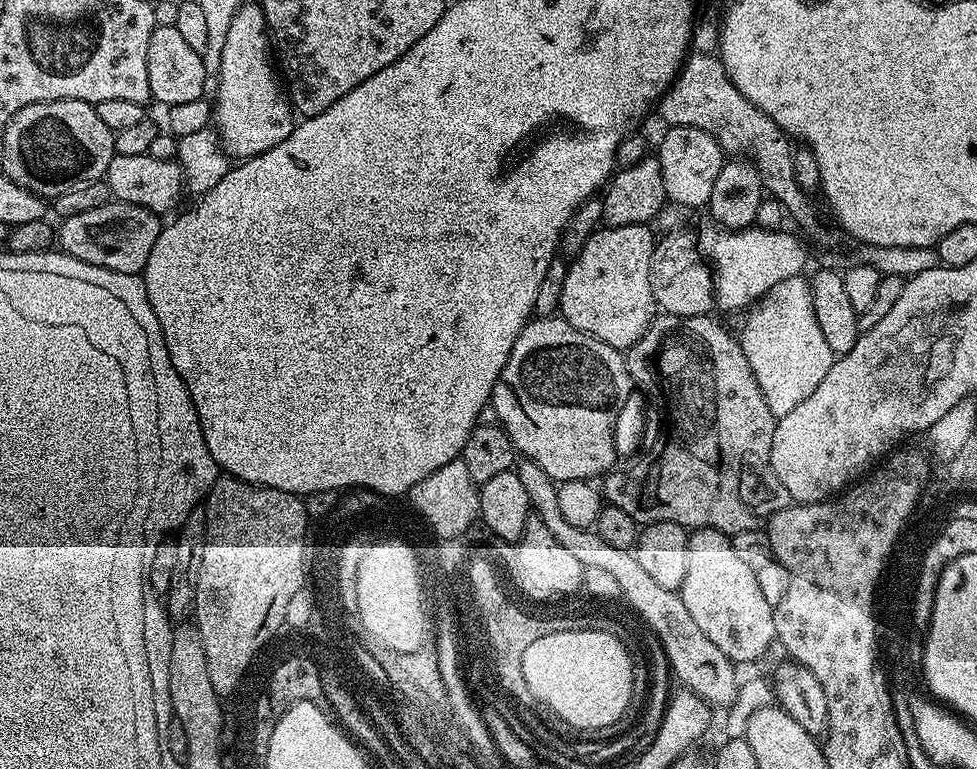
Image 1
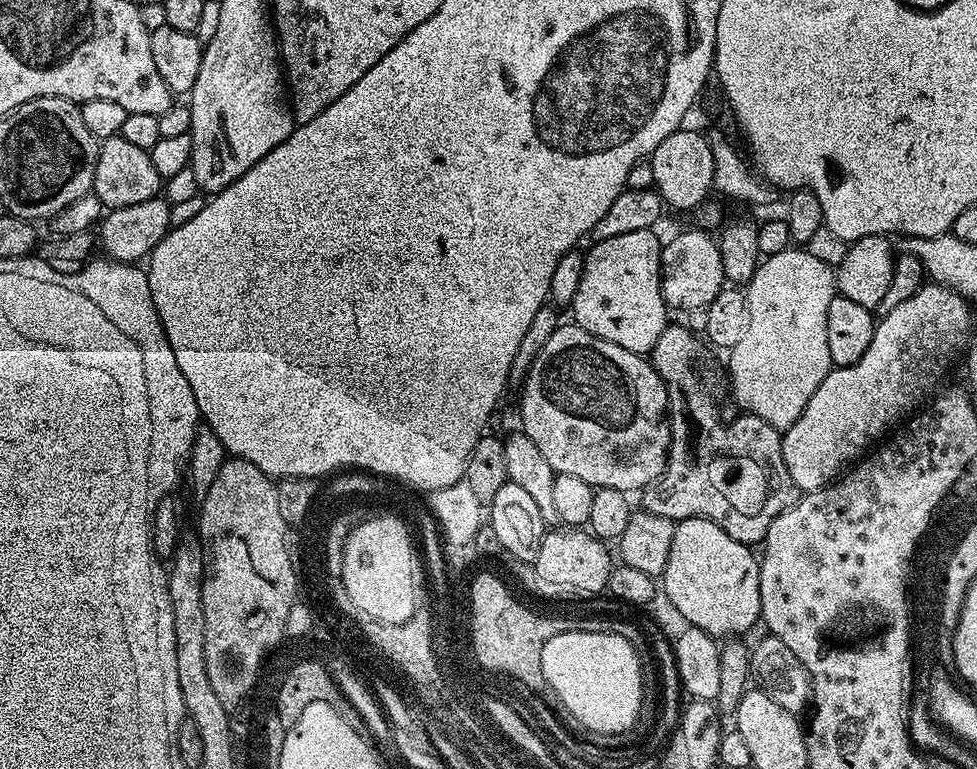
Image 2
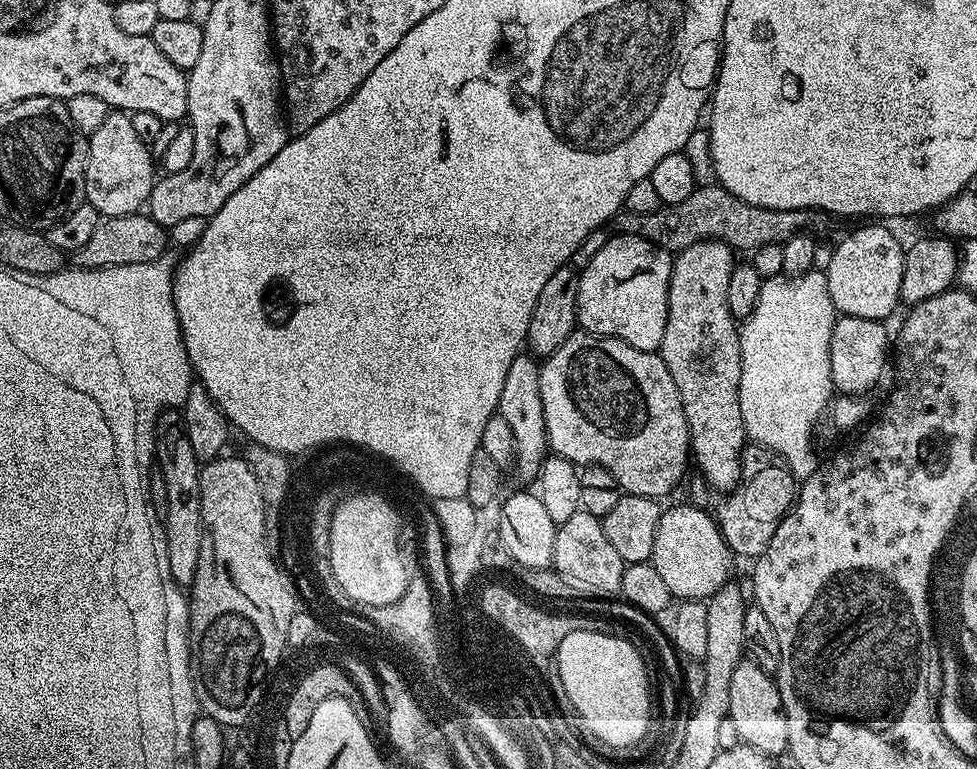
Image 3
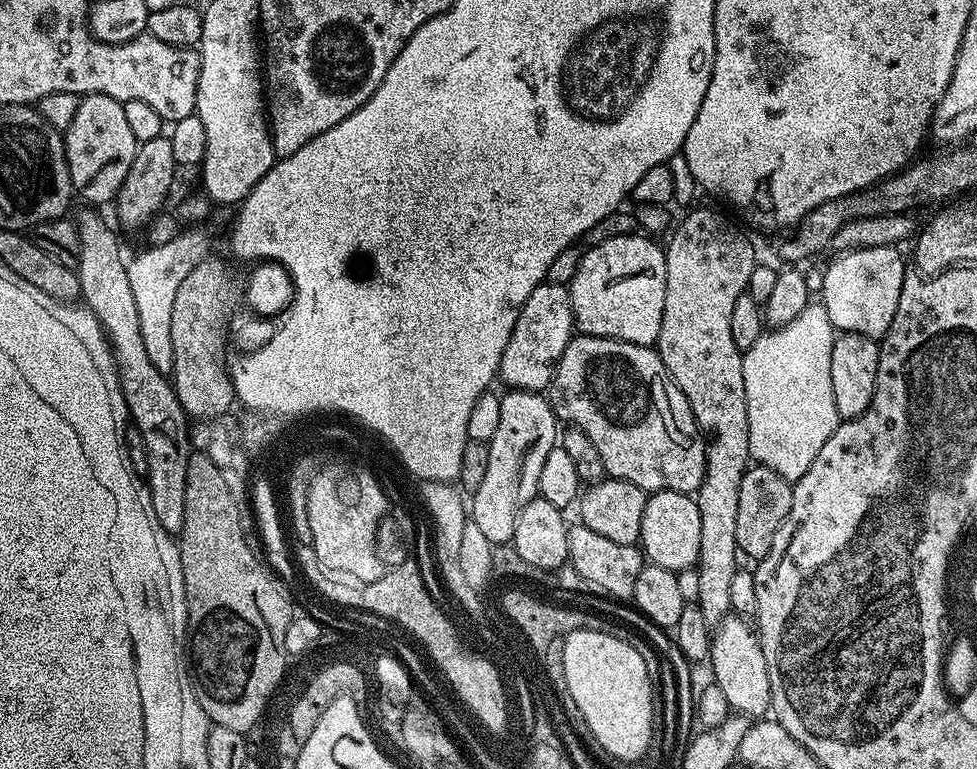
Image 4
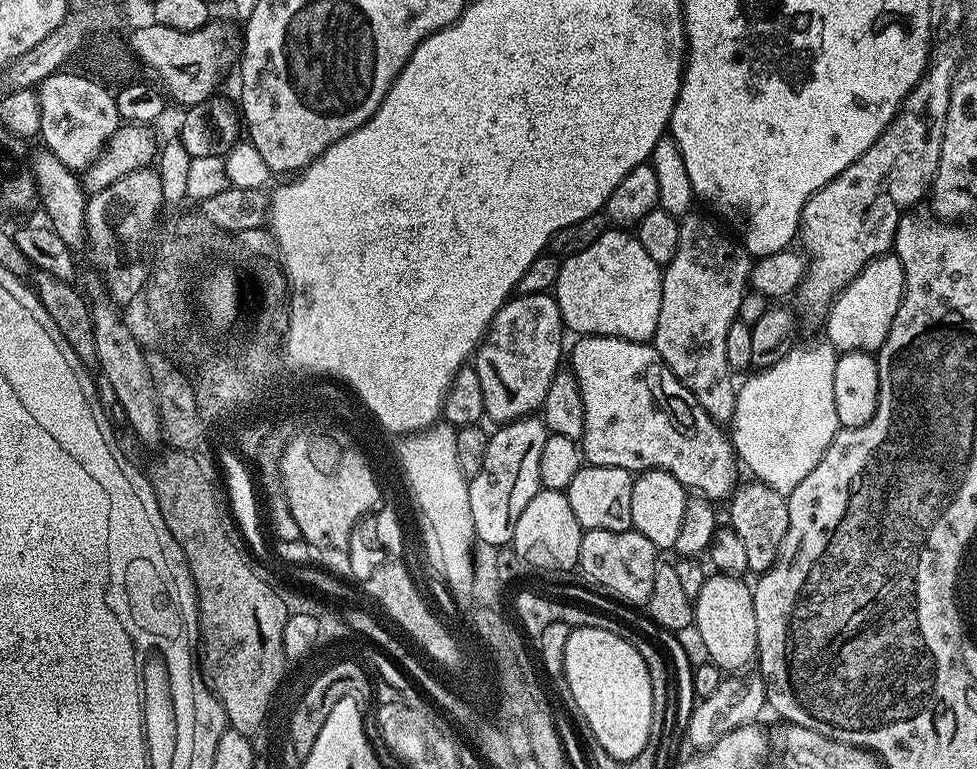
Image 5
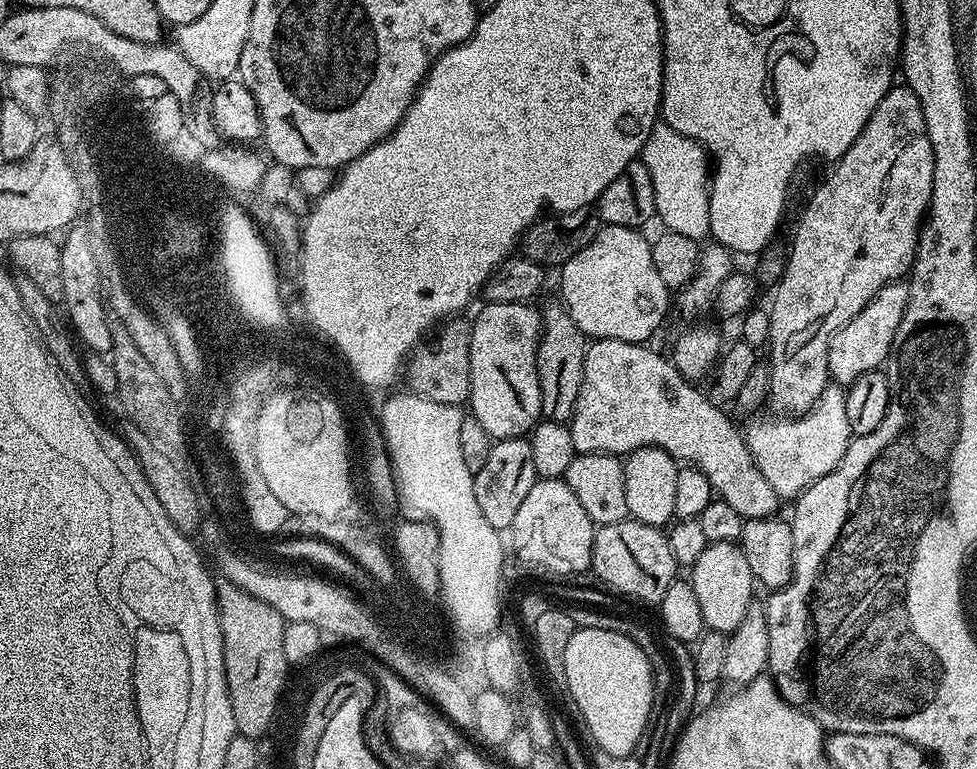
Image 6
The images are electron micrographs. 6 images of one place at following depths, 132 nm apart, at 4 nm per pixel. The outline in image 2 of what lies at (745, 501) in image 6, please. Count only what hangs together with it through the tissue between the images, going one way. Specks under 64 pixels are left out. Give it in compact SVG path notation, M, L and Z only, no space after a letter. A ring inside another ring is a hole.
M564 322L546 338L546 346L538 350L538 358L534 358L519 392L522 430L558 474L582 478L593 489L609 488L633 494L664 473L668 448L672 445L668 395L651 359L641 353L622 350L622 346L614 346L614 342L582 330L575 322Z

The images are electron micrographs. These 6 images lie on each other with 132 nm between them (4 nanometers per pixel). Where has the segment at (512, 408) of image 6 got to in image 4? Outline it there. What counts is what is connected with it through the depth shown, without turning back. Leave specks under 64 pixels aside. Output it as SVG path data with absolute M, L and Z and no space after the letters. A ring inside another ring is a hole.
M549 282L539 284L521 306L510 334L510 342L506 342L506 350L502 350L499 379L504 379L508 383L507 387L512 390L540 392L547 389L556 372L556 364L573 335L572 303L567 287Z

